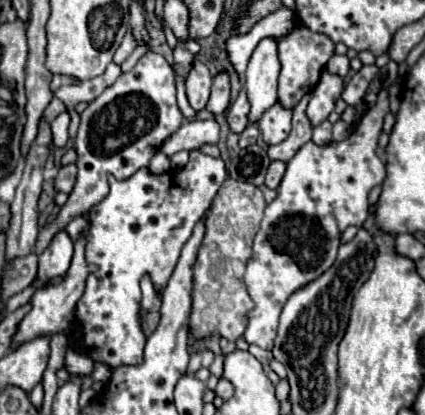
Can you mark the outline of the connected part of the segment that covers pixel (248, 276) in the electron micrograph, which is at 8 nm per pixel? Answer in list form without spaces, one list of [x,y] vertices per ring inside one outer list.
[[[380,90],[374,108],[362,116],[350,138],[328,146],[308,142],[286,164],[278,196],[266,206],[260,230],[254,236],[254,256],[244,274],[248,292],[256,304],[248,314],[248,328],[244,332],[250,344],[272,350],[278,318],[288,296],[334,264],[340,234],[346,226],[362,226],[368,218],[368,194],[386,178],[386,166],[378,158],[376,148],[388,112],[388,90]]]

